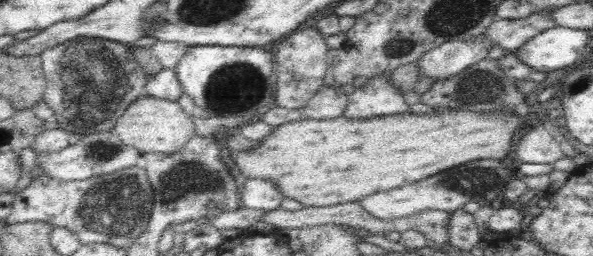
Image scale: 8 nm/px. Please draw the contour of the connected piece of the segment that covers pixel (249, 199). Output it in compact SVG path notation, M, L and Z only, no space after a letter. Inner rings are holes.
M264 178L247 179L241 192L241 206L262 213L280 209L284 197L278 186Z

